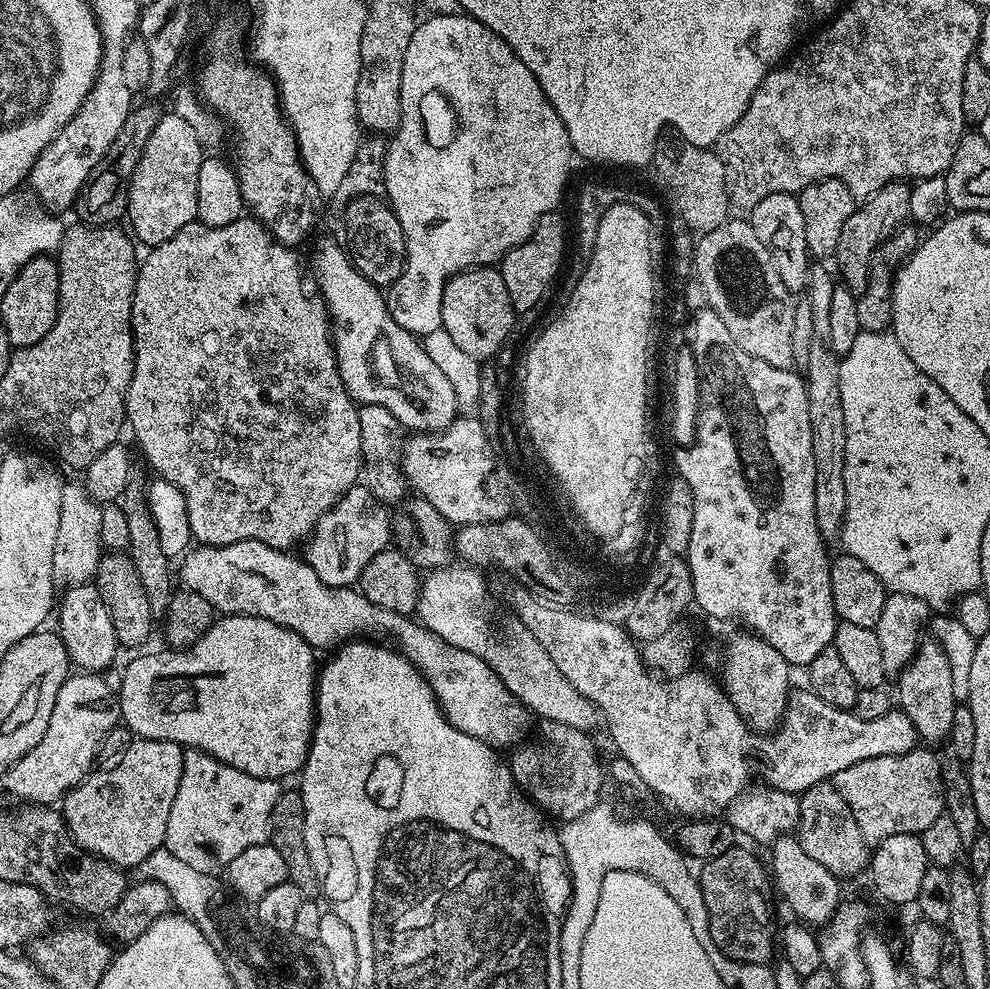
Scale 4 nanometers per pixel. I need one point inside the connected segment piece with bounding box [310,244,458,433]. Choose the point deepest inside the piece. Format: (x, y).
(381, 364)

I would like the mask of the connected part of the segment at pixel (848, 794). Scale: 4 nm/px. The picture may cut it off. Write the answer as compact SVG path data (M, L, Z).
M918 746L906 754L866 758L866 762L854 762L854 766L838 770L835 788L854 814L854 821L869 846L878 845L894 834L922 834L926 826L934 823L934 818L945 815L944 780L932 752L935 751Z

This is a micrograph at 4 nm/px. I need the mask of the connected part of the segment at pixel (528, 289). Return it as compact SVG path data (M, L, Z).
M559 211L542 214L530 238L507 249L504 259L499 261L502 282L506 282L506 294L510 294L510 302L518 314L530 311L547 294L548 287L560 272L560 263L564 260L564 220L560 215Z

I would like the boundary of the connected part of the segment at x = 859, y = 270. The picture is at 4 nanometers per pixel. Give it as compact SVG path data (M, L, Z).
M892 180L886 186L882 186L882 190L869 196L867 200L857 203L854 214L846 218L846 226L842 226L842 234L838 238L838 250L834 257L834 263L840 267L839 279L843 287L857 294L866 290L866 282L870 274L870 258L874 250L883 240L893 236L896 229L909 219L911 189L911 183Z

